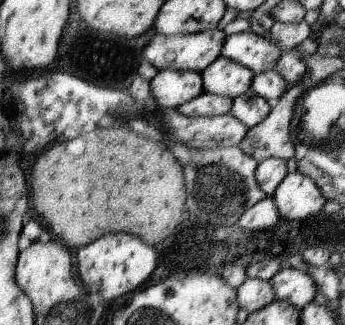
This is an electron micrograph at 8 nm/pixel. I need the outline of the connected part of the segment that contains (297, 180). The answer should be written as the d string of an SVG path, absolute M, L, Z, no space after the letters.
M299 172L289 173L281 181L281 184L276 188L275 194L271 198L278 208L278 215L295 222L318 215L326 203L326 199L320 193L320 189L315 182Z

